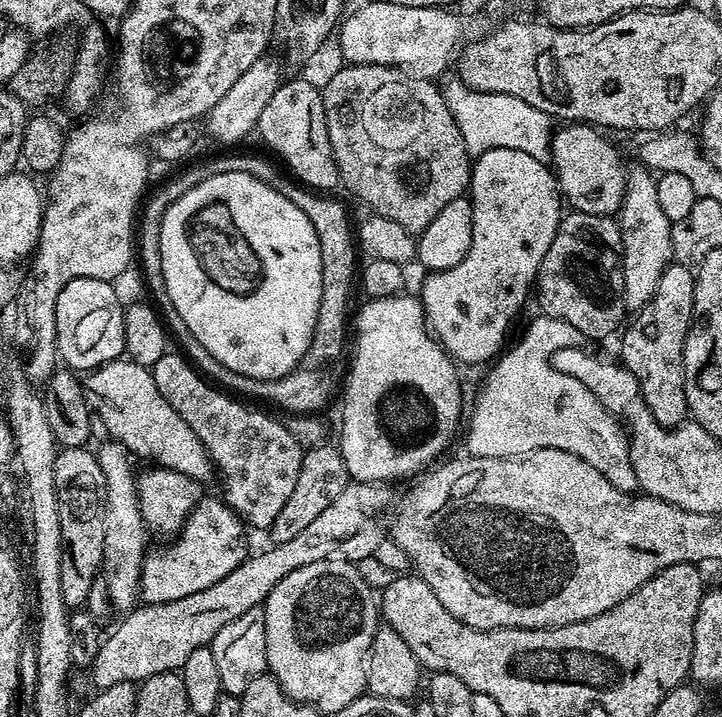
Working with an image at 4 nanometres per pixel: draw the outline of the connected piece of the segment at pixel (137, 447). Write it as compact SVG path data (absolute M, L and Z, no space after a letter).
M121 358L103 364L101 368L91 369L83 377L82 383L84 399L88 401L88 406L92 409L95 419L99 423L101 420L105 430L112 435L109 437L115 443L122 445L133 457L141 456L142 459L149 460L147 462L149 465L177 471L178 474L199 482L206 482L214 476L214 465L206 446L202 446L198 434L194 434L194 430L190 430L190 426L182 422L182 414L178 414L178 410L174 410L174 406L170 406L170 402L162 398L162 390L158 390L149 369L142 367L141 364L135 364L133 360Z

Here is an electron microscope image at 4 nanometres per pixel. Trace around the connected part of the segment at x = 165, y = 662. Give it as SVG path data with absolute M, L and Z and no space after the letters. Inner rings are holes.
M349 482L344 493L333 504L326 506L326 510L322 510L322 514L318 514L318 518L314 518L314 522L310 522L310 526L303 528L302 534L290 538L290 542L272 544L269 547L269 552L260 552L257 556L256 553L249 555L248 559L243 560L233 572L226 574L226 578L222 578L222 582L214 582L214 586L210 586L206 590L198 590L198 594L190 594L186 598L178 598L174 602L144 604L133 608L121 619L124 621L109 636L107 633L103 637L98 654L90 665L92 680L96 683L95 687L97 689L109 688L118 682L136 684L154 674L183 669L186 658L190 658L190 654L194 654L194 650L209 647L214 634L218 634L218 630L222 630L222 626L234 622L234 618L242 618L242 614L246 614L246 610L261 607L265 598L270 594L270 590L274 590L274 586L278 586L278 582L282 582L282 578L286 578L286 574L290 574L290 570L298 570L302 566L310 566L310 562L322 562L335 557L339 553L336 551L339 550L340 544L346 543L347 540L348 553L346 556L349 561L359 562L362 558L375 556L378 542L386 539L386 528L385 525L384 528L380 525L380 515L392 504L392 492L388 488L391 487L384 482L374 484Z

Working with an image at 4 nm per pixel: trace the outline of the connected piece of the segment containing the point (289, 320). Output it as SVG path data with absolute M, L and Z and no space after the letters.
M223 172L205 180L195 181L191 188L187 188L169 208L164 210L164 217L160 223L160 257L162 278L166 278L166 294L170 294L170 302L174 302L174 310L182 314L182 322L186 322L186 330L190 330L190 334L194 334L194 338L198 338L198 342L202 342L202 346L206 346L206 350L210 350L210 354L218 358L222 366L243 376L259 380L282 378L301 367L316 329L324 283L318 234L314 234L314 226L310 226L310 218L306 218L306 214L302 214L302 210L298 210L298 206L294 206L290 198L278 194L278 190L274 190L266 182L245 172Z

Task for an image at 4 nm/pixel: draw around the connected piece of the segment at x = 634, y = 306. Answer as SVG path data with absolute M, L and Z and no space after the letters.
M639 162L629 163L626 168L628 181L624 184L624 201L618 213L620 226L620 247L624 265L624 306L635 314L650 302L658 288L658 278L673 263L672 225L673 221L662 214L658 202L656 176Z

